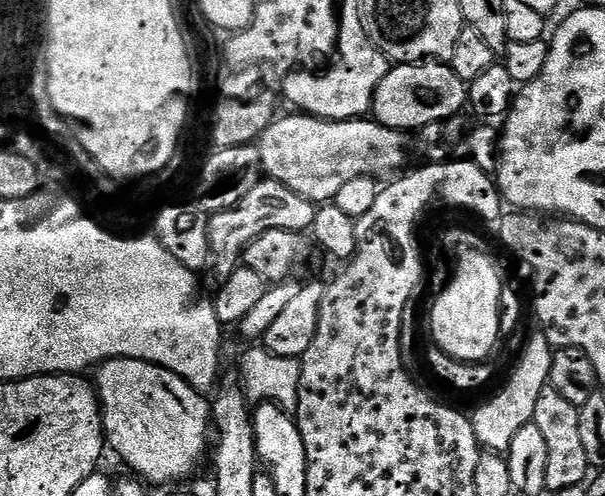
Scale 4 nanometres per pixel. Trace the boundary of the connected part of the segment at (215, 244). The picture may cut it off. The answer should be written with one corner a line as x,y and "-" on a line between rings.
263,179
237,204
237,208
215,213
209,217
208,237
210,256
214,260
231,260
238,262
246,245
257,237
264,235
266,229
289,229
291,232
305,233
312,230
313,220
318,206
314,202
303,199
303,195
295,195
291,187
278,181

